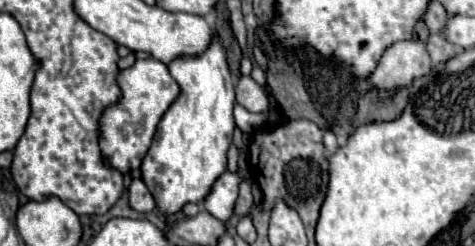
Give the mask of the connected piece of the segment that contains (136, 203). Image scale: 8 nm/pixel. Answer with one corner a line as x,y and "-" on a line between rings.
137,178
129,184
127,194
129,194
129,204
131,204
133,210
151,212
155,208
155,198
153,198
153,194
149,192
147,184
141,178

